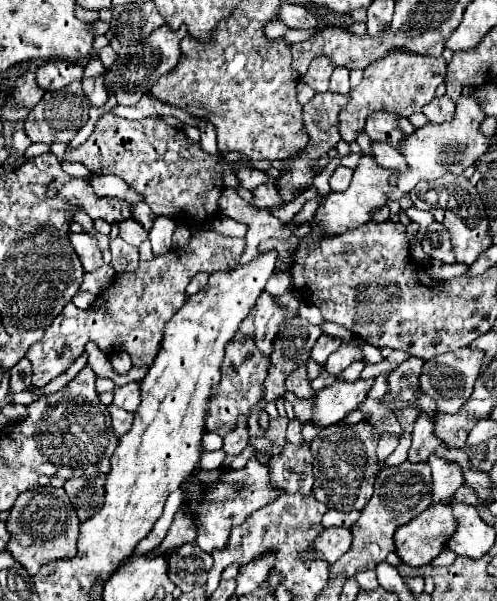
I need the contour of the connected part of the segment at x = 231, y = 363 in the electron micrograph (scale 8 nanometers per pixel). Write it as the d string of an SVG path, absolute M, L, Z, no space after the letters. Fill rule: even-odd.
M235 333L235 339L225 347L225 359L221 365L221 381L211 389L211 399L209 399L209 413L205 417L205 429L213 431L221 437L227 435L235 427L235 421L239 415L249 415L251 407L257 401L263 401L263 381L267 377L269 369L269 359L259 353L255 347L255 341L249 335Z

